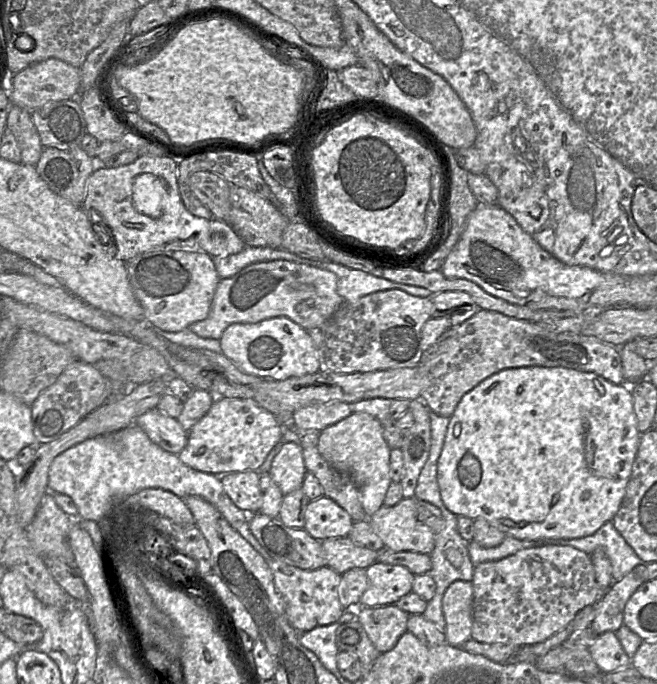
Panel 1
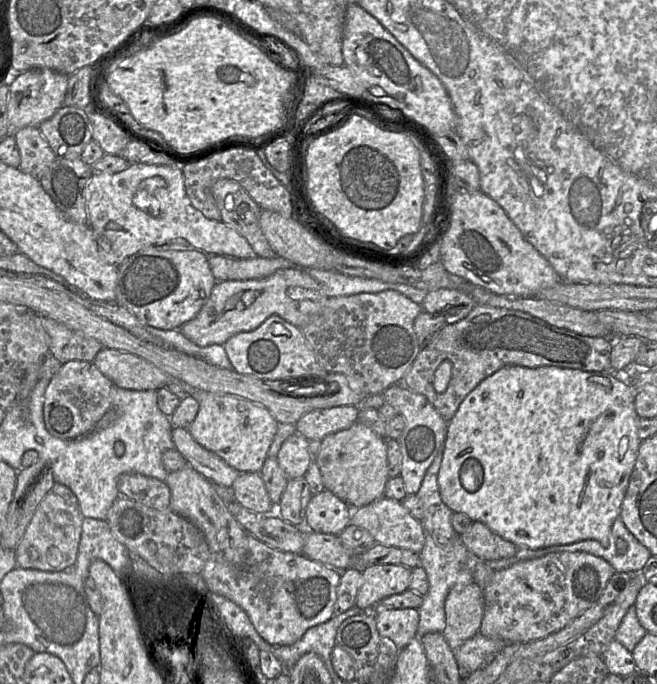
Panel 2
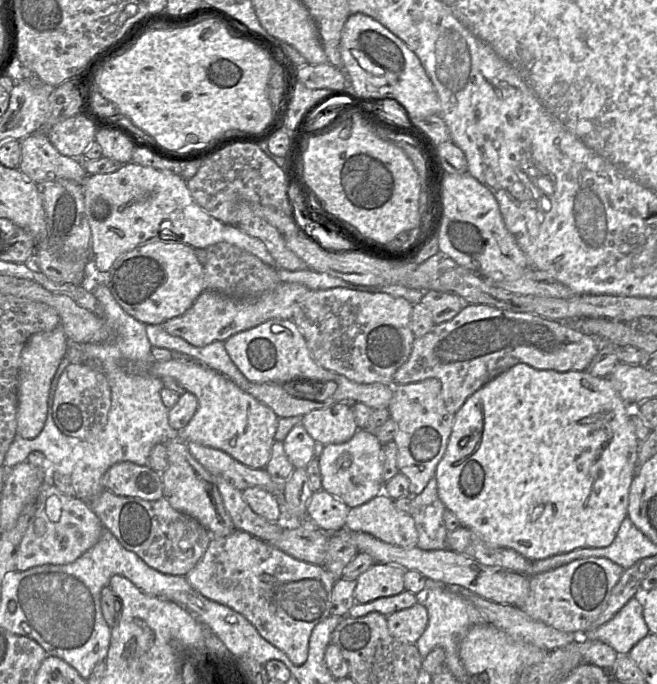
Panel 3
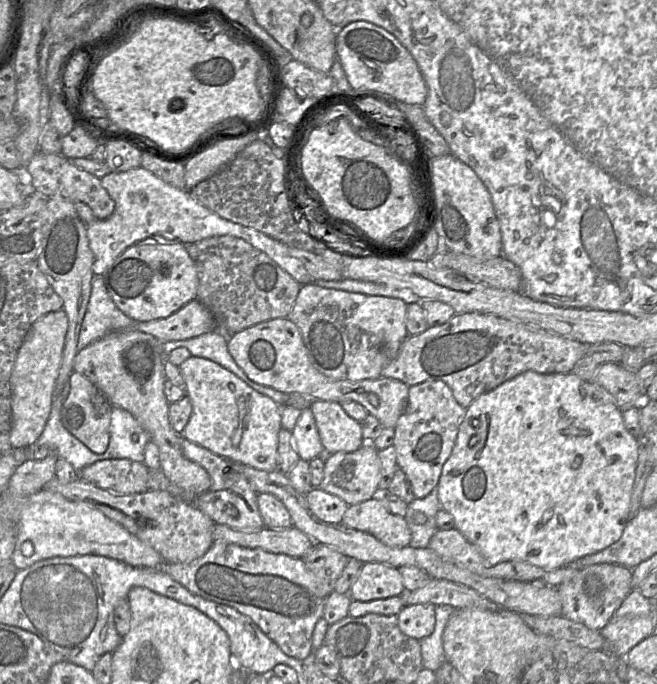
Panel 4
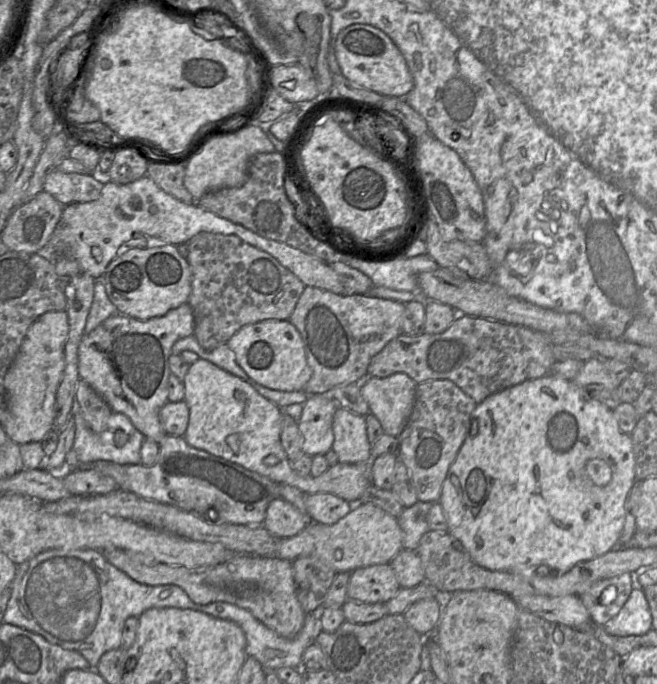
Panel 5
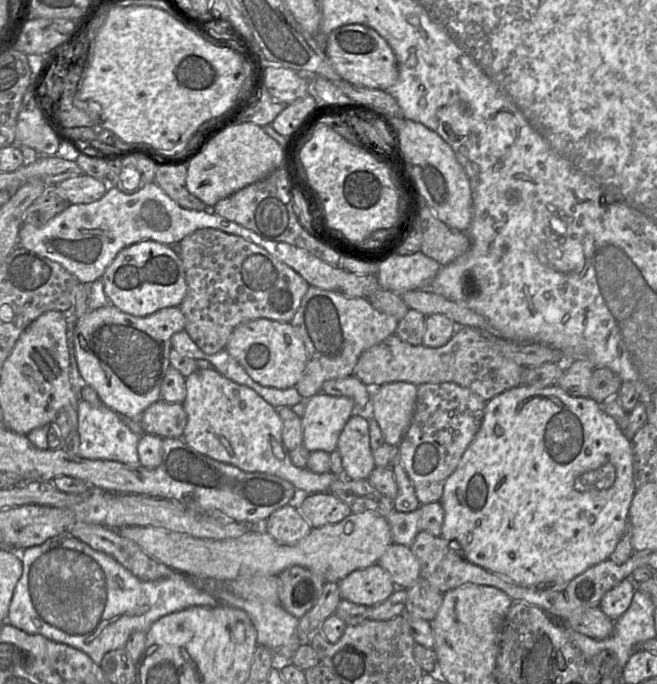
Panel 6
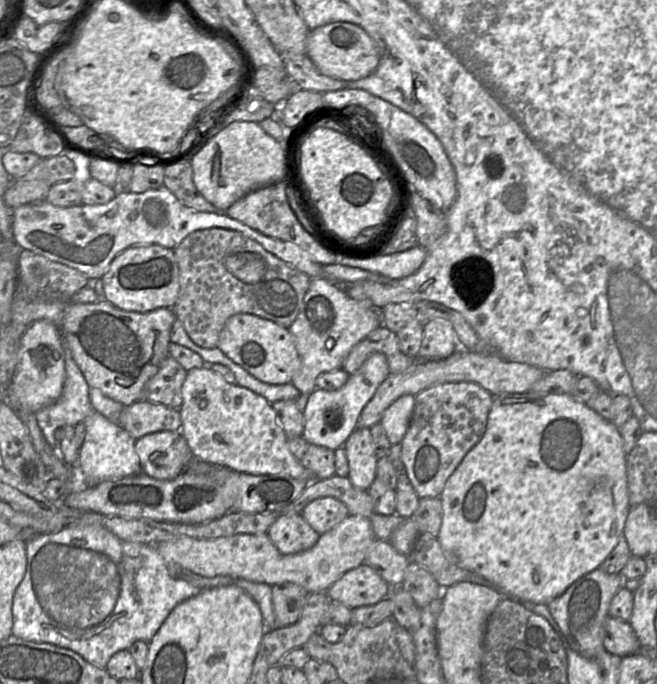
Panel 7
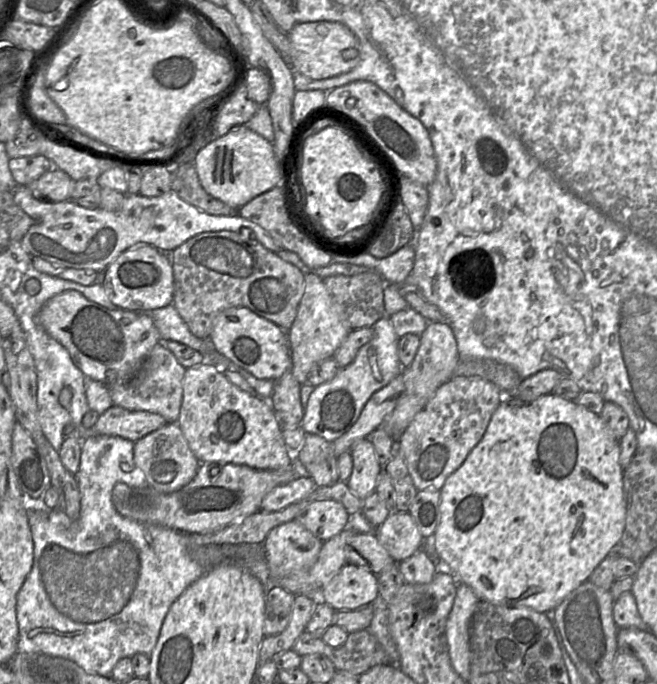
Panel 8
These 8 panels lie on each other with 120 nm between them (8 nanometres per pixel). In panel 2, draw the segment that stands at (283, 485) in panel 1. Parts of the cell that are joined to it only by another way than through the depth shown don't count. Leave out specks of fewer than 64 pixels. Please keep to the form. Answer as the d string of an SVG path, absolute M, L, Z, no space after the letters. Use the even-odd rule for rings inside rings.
M297 432L282 444L277 461L289 480L304 477L313 462L308 446L309 440Z

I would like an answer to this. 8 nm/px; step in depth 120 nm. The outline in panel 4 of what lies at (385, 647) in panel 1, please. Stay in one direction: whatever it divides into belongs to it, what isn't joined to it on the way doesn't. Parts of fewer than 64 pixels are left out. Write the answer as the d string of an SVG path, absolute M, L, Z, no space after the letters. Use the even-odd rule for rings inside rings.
M431 603L405 606L398 614L402 632L418 640L432 635L436 626L436 607Z

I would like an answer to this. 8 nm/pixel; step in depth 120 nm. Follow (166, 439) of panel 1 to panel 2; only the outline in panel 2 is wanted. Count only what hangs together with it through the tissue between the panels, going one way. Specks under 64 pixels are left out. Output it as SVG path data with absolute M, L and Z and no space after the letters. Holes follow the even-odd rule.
M174 427L172 440L174 448L184 456L188 465L213 484L231 488L235 479L240 475L221 457L196 442L187 429Z

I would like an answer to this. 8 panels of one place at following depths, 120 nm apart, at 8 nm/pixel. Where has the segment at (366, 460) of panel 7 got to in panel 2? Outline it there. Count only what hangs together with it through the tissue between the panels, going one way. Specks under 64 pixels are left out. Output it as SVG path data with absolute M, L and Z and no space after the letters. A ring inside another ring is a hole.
M353 405L337 406L315 410L302 416L296 423L296 432L308 440L322 440L327 435L348 429L359 420L359 407Z

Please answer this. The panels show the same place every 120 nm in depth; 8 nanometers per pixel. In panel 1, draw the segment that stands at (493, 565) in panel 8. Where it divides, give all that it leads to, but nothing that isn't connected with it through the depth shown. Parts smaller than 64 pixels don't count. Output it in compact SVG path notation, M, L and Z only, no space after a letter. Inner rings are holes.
M560 366L504 369L466 393L450 418L438 460L441 497L458 517L484 518L517 539L590 536L618 512L641 435L627 383L614 384L594 372Z

